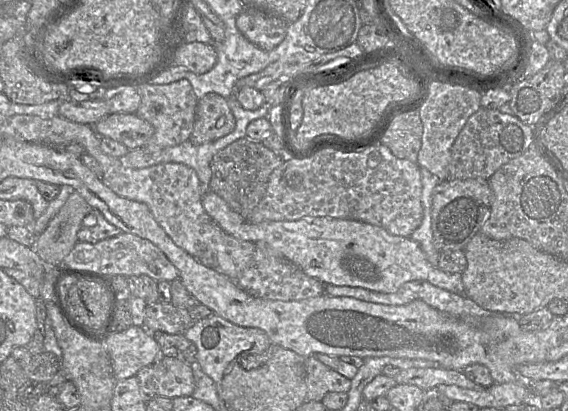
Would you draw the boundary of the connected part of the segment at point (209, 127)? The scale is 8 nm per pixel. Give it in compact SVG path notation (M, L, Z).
M210 92L198 100L189 140L200 145L226 136L234 129L235 117L229 106L229 99Z

